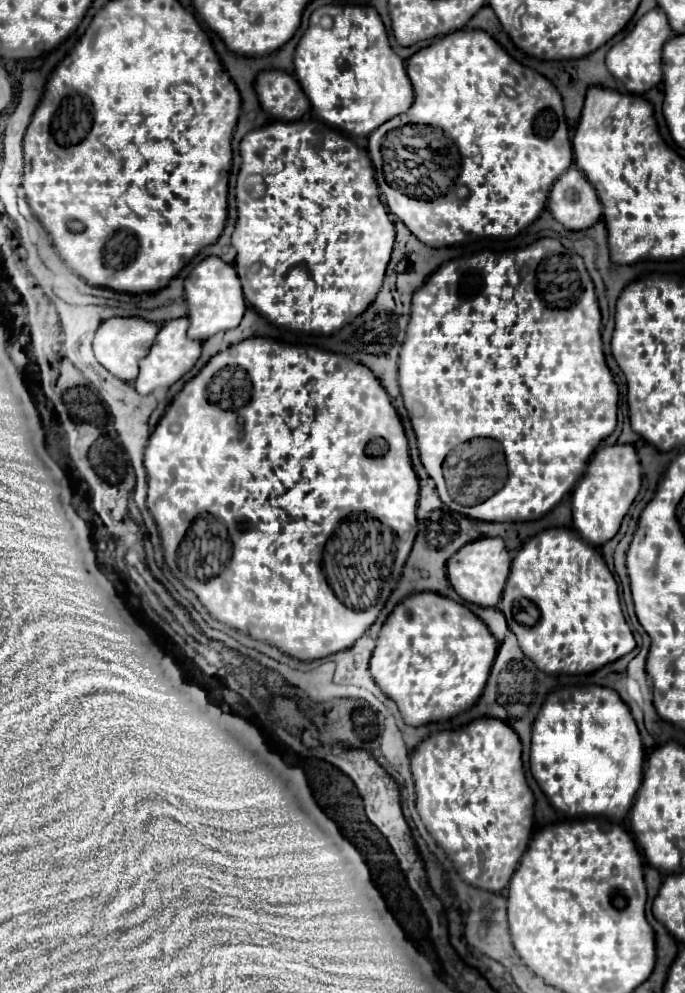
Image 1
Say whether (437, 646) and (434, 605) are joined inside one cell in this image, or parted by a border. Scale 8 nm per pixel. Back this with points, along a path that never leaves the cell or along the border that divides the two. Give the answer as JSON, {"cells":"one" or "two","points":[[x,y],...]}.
{"cells":"one","points":[[439,626]]}

